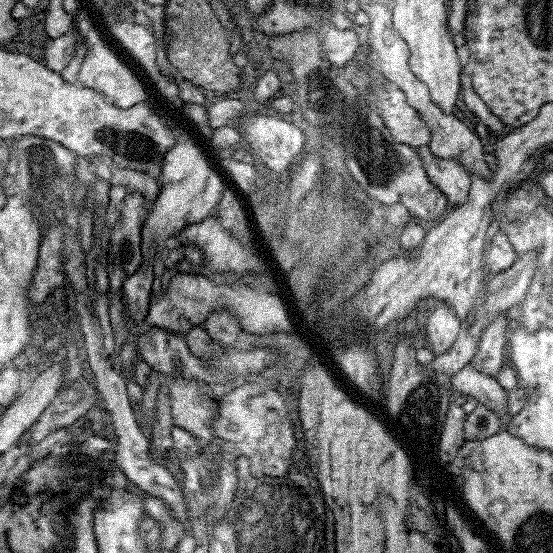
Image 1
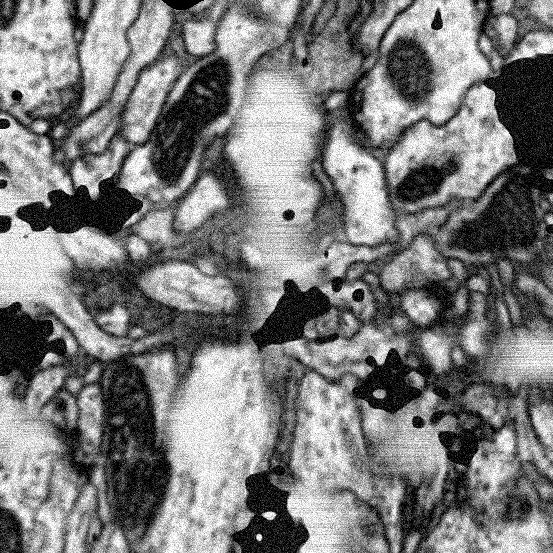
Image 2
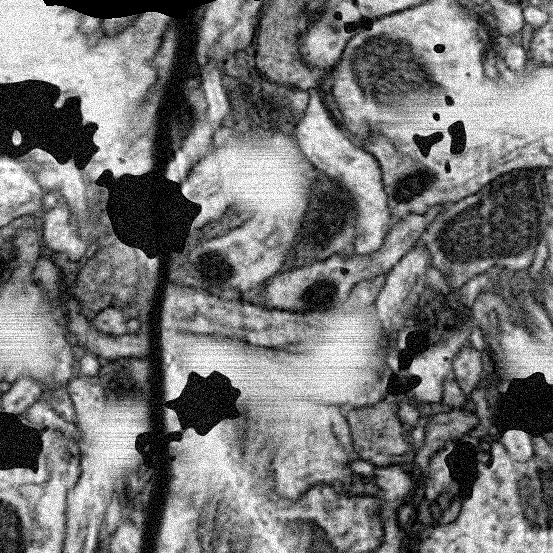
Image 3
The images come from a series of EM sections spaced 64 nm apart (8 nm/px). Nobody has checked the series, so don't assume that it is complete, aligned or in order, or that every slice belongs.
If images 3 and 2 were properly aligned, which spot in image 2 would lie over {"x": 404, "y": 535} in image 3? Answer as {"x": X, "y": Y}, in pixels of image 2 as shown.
{"x": 401, "y": 542}

